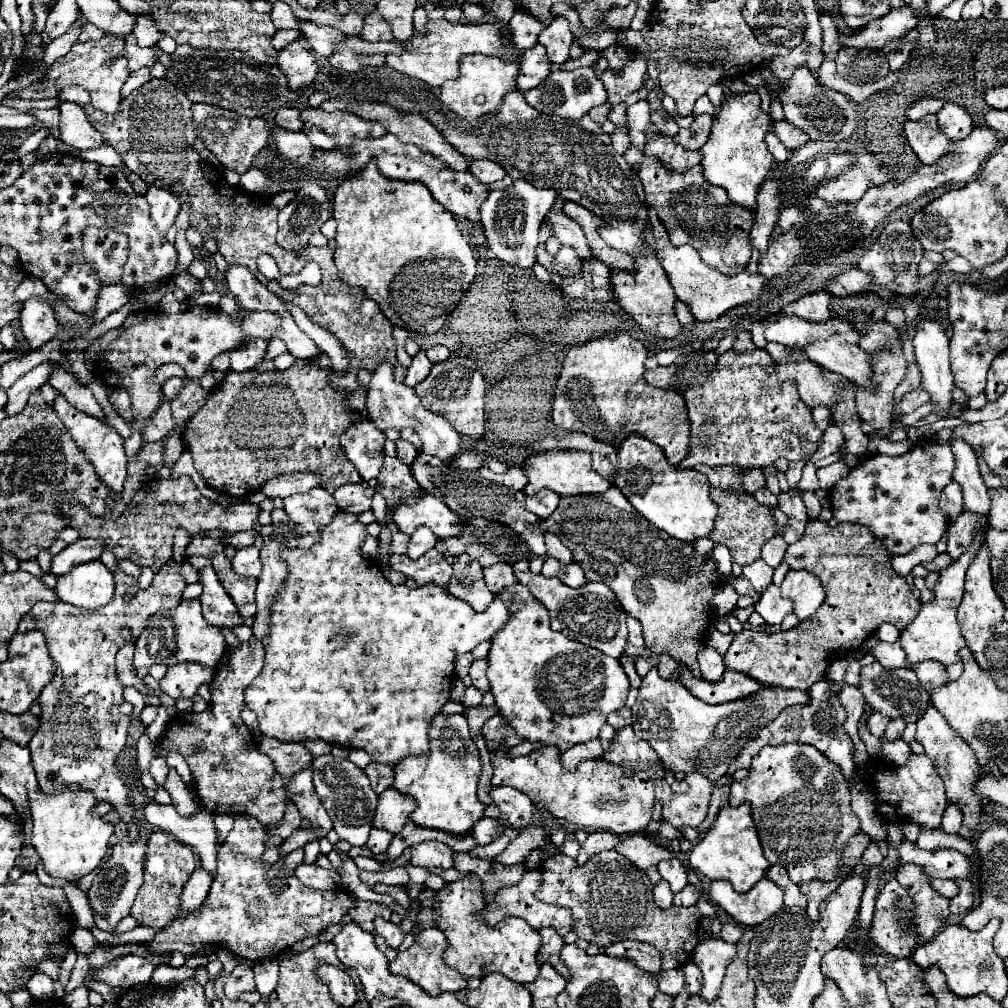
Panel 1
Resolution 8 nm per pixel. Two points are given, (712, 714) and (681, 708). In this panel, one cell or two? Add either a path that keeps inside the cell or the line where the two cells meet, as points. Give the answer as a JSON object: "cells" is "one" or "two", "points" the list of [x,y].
{"cells":"one","points":[[697,711]]}

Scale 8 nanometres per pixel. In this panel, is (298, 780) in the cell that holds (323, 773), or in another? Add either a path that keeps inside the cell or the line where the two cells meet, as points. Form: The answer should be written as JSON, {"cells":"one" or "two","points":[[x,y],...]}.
{"cells":"two","points":[[313,762],[314,789],[332,820],[333,828]]}

